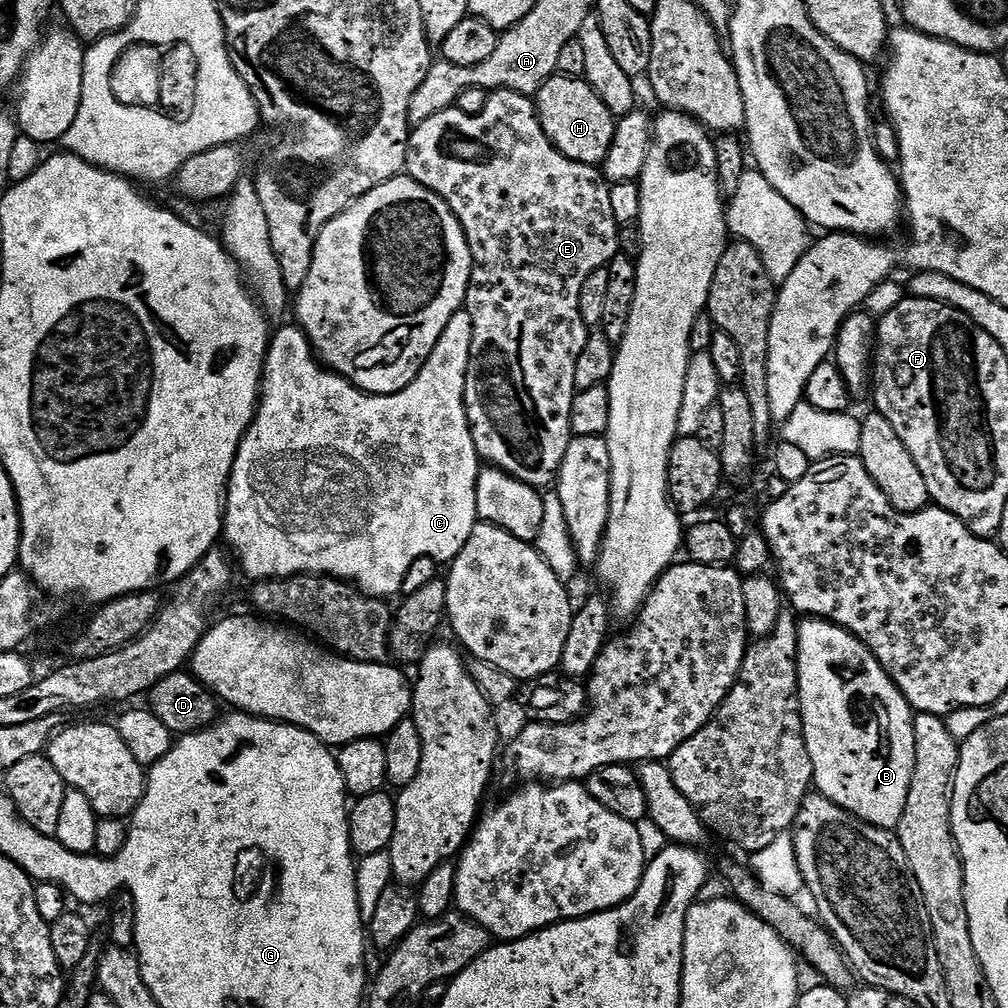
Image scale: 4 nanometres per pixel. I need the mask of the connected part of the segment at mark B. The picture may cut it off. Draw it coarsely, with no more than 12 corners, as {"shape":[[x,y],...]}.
{"shape":[[829,620],[799,625],[815,791],[899,829],[914,710]]}

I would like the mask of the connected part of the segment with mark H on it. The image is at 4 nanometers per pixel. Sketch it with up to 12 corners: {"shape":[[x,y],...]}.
{"shape":[[587,80],[536,93],[542,130],[575,164],[603,165],[617,117]]}

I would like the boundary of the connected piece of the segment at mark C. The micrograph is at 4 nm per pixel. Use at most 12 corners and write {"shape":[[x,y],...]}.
{"shape":[[450,318],[400,392],[271,333],[222,536],[397,595],[478,523]]}

